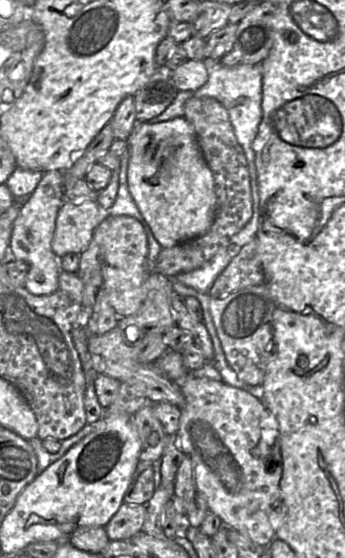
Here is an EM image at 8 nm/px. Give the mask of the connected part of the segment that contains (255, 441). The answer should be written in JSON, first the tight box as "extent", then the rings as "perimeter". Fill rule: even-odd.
{"extent":[176,374,283,541],"perimeter":[[[187,374],[185,377],[176,380],[176,383],[180,387],[185,398],[185,405],[181,408],[180,424],[177,435],[181,440],[182,451],[192,460],[196,488],[198,492],[205,496],[208,510],[219,516],[224,526],[235,529],[244,536],[264,537],[265,539],[272,541],[276,534],[268,519],[268,510],[273,501],[277,500],[280,496],[280,481],[283,473],[280,432],[278,421],[275,416],[268,410],[261,399],[243,389],[230,386],[222,380],[211,380]]]}

